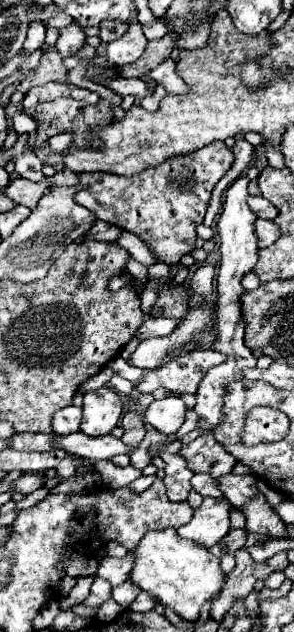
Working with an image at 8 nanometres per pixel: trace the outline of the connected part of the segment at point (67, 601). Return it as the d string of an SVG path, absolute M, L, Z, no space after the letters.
M77 578L77 584L75 584L75 588L69 592L69 596L59 600L61 610L71 610L73 604L81 604L81 602L89 596L89 588L91 588L91 584L93 584L91 578Z

